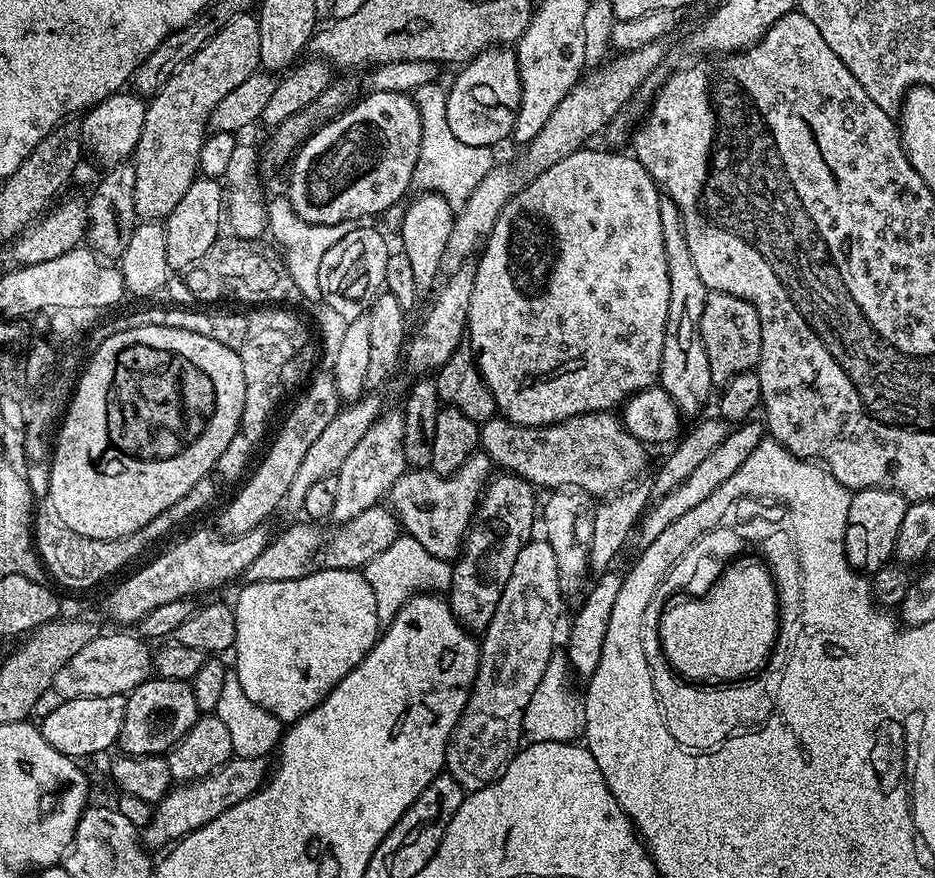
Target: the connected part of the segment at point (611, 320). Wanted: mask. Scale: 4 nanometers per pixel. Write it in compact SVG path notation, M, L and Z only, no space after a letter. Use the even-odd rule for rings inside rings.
M585 146L579 152L562 158L562 162L554 162L550 170L538 174L522 191L515 193L498 214L477 262L477 273L474 274L473 289L470 290L466 340L490 394L494 394L499 415L509 424L537 428L543 424L557 424L587 412L612 410L616 403L617 407L632 393L653 387L660 378L666 318L670 310L670 274L666 270L666 246L662 242L660 217L662 192L635 156L623 156L620 152L599 152L592 147Z

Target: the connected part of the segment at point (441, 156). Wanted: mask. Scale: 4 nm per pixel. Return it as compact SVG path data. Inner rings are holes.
M424 84L417 92L414 99L420 107L421 120L423 122L423 136L420 143L420 157L416 163L417 185L424 190L433 190L445 196L448 203L453 206L461 206L467 202L475 188L494 168L492 162L492 148L479 148L478 146L466 146L464 142L458 142L454 134L450 134L450 126L446 122L446 102L448 97L445 89L436 84Z

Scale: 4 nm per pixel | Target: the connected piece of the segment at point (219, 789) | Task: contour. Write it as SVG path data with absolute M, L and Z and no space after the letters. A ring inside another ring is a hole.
M233 758L213 769L208 776L197 776L194 780L177 783L155 805L156 813L149 818L148 825L142 828L143 843L148 843L152 848L163 849L198 830L206 822L218 818L218 814L230 810L230 806L242 802L261 787L265 779L263 764L261 759Z

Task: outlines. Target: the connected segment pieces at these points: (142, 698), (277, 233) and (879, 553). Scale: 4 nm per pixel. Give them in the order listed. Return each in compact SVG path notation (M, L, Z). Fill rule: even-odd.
M149 678L127 693L127 708L118 741L129 756L158 756L167 754L194 726L198 715L194 690L186 680Z
M284 194L274 197L273 200L271 197L267 201L267 205L268 232L280 243L279 251L282 253L284 266L288 269L289 276L292 277L293 285L297 289L300 287L308 296L319 297L318 266L322 266L322 257L326 255L326 250L330 250L330 246L334 246L334 242L342 242L342 238L346 238L346 234L350 234L350 230L354 227L353 221L343 220L337 224L315 224L302 218L296 212L292 201Z
M861 488L849 499L848 522L844 529L844 553L853 568L865 574L875 574L893 559L902 518L906 518L909 501L904 495L885 488Z

